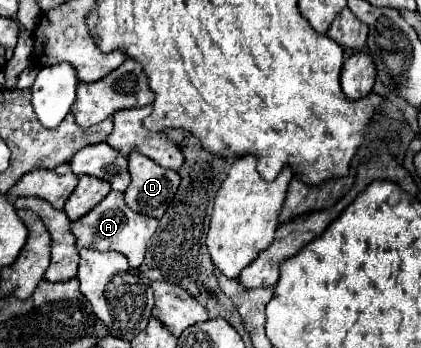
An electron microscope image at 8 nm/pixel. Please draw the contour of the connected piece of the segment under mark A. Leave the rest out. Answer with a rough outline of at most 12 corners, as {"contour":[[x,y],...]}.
{"contour":[[110,191],[72,223],[82,247],[144,261],[158,219],[128,209]]}

